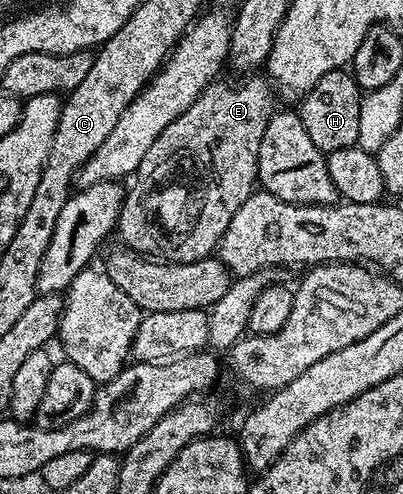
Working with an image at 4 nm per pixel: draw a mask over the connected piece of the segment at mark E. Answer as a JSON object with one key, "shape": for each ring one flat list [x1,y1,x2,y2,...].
{"shape":[[256,73,239,81,241,83,215,81,209,84,181,116,162,130,147,150,120,210,119,242,129,251,165,263,178,263,206,259,219,248,226,225,230,225,230,217,242,209,253,193,258,179,256,150,262,145,262,133,266,133,266,125,278,107,272,96,273,84,263,74]]}

